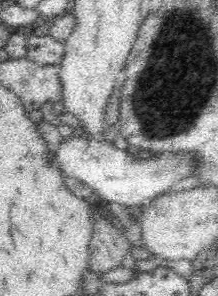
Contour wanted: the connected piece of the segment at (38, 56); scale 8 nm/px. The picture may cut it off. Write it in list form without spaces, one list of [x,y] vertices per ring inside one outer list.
[[[25,33],[25,57],[37,64],[55,64],[63,60],[65,43],[55,40],[52,36],[31,35]]]

